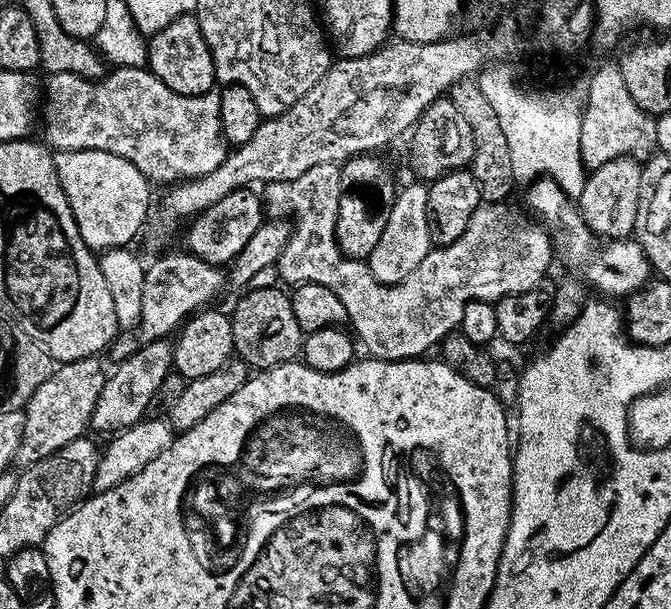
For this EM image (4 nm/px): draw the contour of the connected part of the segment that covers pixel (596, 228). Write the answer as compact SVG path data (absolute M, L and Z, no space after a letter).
M627 156L602 166L585 179L584 189L578 198L578 207L580 217L586 222L593 237L600 239L601 236L601 241L604 242L632 240L635 237L638 206L645 191L644 172L640 168L643 168L641 161L631 160Z

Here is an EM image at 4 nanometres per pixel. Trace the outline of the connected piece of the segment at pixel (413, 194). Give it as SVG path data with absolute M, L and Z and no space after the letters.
M412 182L408 189L397 195L392 203L392 213L386 222L386 234L382 234L382 242L378 242L378 250L370 257L372 273L381 285L401 284L407 276L414 274L422 262L434 251L430 222L428 221L428 190L424 182Z

